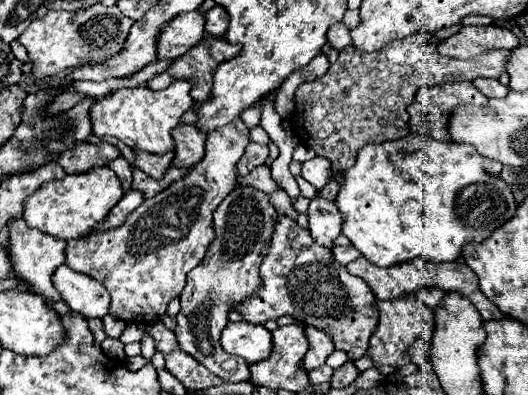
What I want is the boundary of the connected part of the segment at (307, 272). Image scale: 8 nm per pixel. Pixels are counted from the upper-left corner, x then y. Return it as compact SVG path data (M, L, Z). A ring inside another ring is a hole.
M278 215L272 243L264 261L260 263L262 287L232 307L244 321L264 325L270 319L292 315L304 325L324 329L334 347L344 351L350 361L366 355L368 339L376 331L376 299L364 281L352 277L346 267L336 263L332 249L326 249L312 241L310 233L302 229L288 215Z

